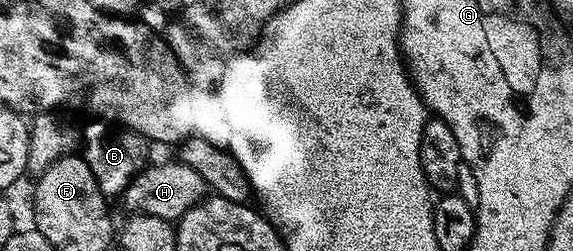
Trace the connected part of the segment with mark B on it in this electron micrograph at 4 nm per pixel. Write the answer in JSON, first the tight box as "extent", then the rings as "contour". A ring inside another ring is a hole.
{"extent":[27,113,145,197],"contour":[[[39,113],[30,120],[31,136],[29,137],[29,157],[27,158],[27,171],[38,177],[42,171],[49,169],[53,161],[63,155],[70,155],[78,148],[89,169],[93,169],[93,177],[97,177],[97,185],[101,193],[108,197],[119,197],[136,174],[143,170],[143,147],[145,141],[140,135],[134,135],[126,129],[112,129],[102,121],[87,121],[83,132],[79,132],[71,123],[58,119],[55,113]],[[79,143],[79,147],[77,146]]]}

